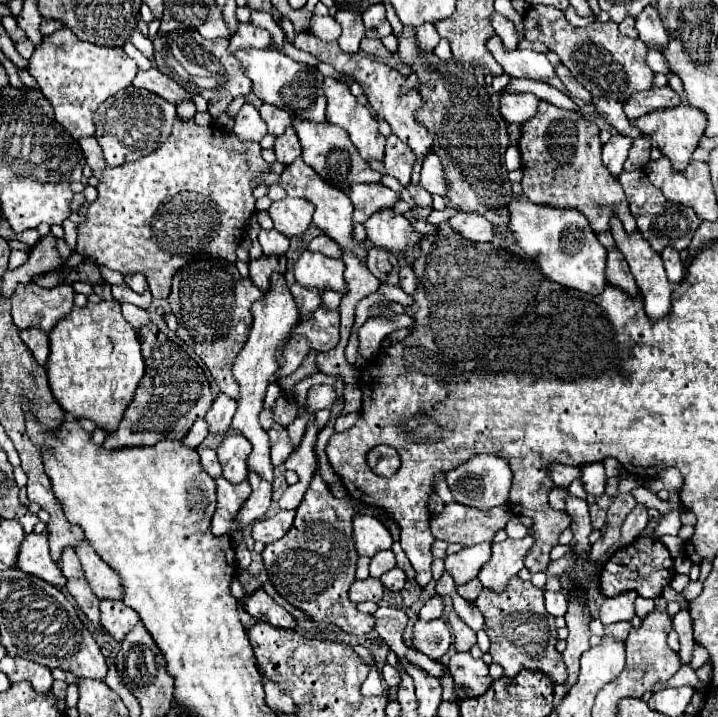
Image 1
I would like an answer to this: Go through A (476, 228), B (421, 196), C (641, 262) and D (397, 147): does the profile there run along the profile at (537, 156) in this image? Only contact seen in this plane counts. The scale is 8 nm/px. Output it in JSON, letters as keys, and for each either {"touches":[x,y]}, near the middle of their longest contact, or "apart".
{"A":"apart","B":"apart","C":{"touches":[621,223]},"D":"apart"}

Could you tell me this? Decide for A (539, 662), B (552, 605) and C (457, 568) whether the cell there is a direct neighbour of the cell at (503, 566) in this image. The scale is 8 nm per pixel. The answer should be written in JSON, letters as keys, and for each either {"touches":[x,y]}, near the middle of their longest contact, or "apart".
{"A":{"touches":[503,588]},"B":"apart","C":{"touches":[486,561]}}

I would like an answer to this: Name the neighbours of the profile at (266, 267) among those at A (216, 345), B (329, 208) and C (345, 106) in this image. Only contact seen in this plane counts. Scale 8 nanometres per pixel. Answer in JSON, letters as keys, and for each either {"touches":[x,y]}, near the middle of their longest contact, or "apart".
{"A":{"touches":[255,285]},"B":"apart","C":"apart"}

